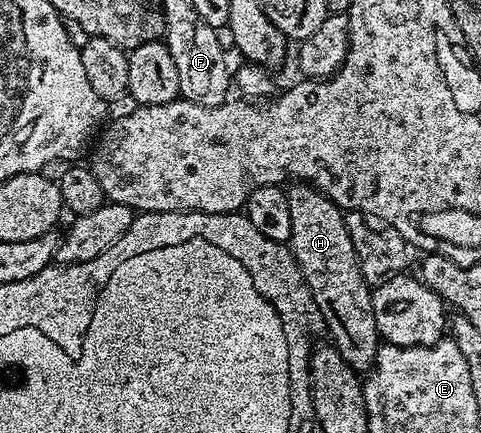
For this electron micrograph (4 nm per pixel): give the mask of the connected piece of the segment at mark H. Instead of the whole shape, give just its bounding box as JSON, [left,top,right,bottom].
[286,184,380,372]

